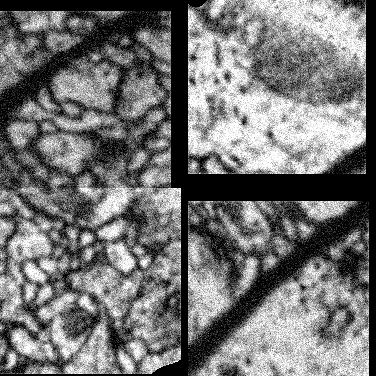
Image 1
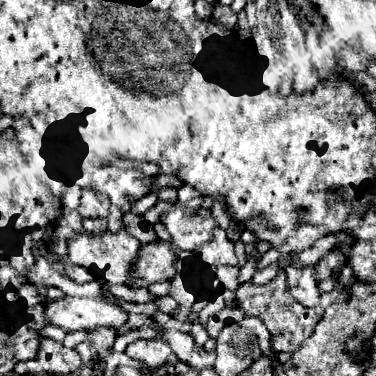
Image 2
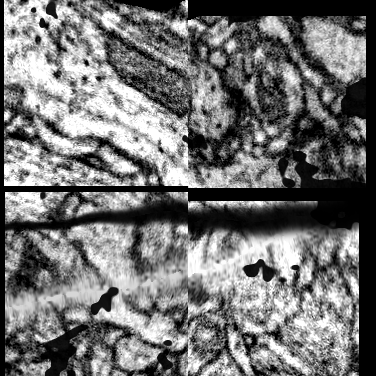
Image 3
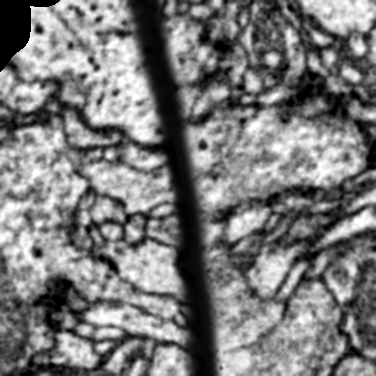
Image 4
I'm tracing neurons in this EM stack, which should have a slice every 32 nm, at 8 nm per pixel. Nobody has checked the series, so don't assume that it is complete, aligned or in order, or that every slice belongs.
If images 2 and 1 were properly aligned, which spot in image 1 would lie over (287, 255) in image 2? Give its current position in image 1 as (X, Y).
(100, 229)

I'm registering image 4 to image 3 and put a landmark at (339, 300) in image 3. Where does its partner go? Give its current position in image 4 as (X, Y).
(324, 304)

